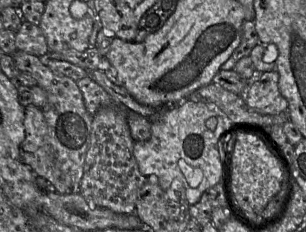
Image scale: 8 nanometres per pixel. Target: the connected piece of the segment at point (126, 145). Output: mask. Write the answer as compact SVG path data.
M103 107L93 116L90 142L79 187L79 193L92 205L116 213L135 213L138 193L147 177L140 172L134 157L134 142L126 111L122 107Z

